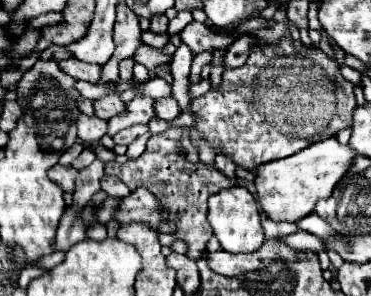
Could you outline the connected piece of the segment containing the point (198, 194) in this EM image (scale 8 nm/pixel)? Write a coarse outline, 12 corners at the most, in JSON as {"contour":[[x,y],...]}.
{"contour":[[182,128],[140,158],[106,164],[130,190],[148,186],[178,212],[176,238],[196,260],[212,236],[208,196],[238,184],[176,152]]}

